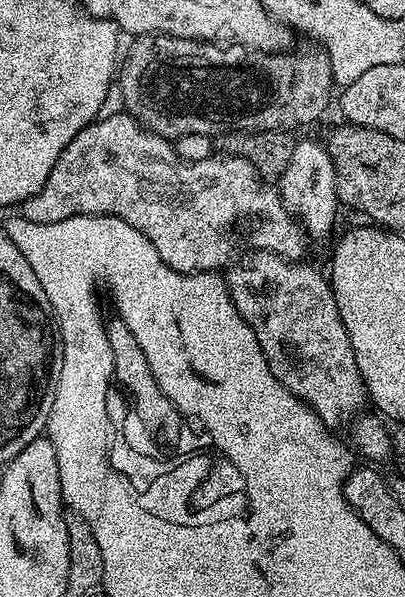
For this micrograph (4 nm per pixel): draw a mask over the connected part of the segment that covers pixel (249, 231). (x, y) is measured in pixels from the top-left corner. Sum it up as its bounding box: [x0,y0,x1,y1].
[20,113,308,275]

